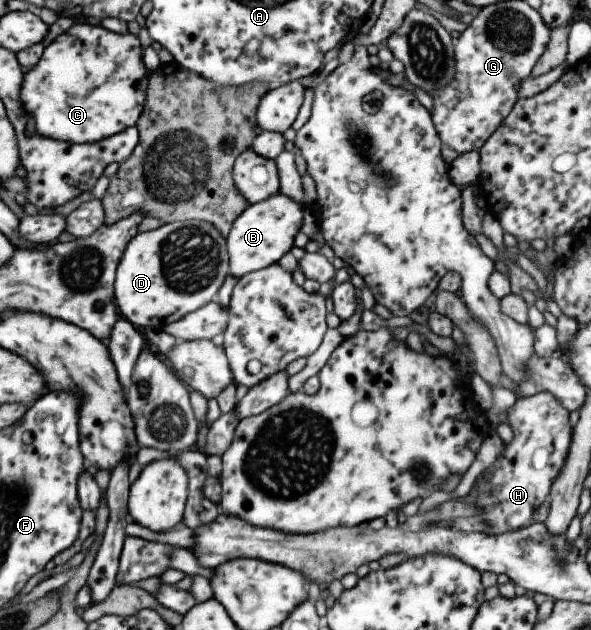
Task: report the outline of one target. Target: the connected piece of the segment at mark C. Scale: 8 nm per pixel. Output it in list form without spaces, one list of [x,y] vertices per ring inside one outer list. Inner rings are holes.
[[[73,24],[44,49],[39,63],[23,74],[21,105],[35,119],[41,135],[69,143],[97,143],[135,126],[145,105],[149,71],[144,64],[139,37],[131,32],[119,35],[103,26]]]

